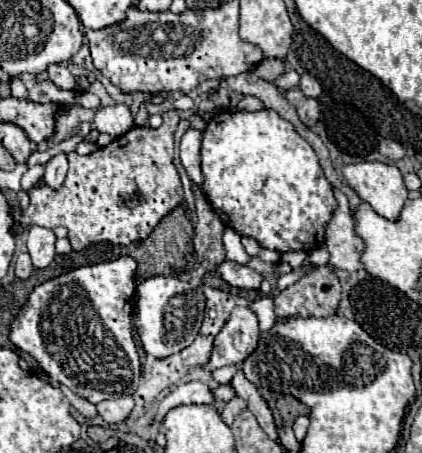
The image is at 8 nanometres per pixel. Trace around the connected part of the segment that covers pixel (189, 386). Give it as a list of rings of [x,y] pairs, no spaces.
[[[185,383],[185,385],[175,387],[165,399],[159,401],[157,413],[153,415],[153,425],[161,425],[161,421],[167,415],[169,409],[173,409],[177,405],[193,405],[193,403],[211,405],[209,385],[205,385],[205,383]]]

